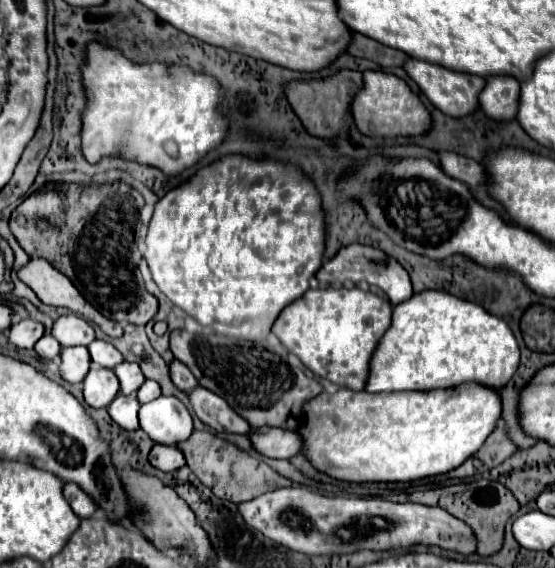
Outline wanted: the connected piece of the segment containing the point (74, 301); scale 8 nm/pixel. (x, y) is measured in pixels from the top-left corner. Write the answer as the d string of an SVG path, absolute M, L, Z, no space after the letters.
M41 257L29 259L29 263L17 271L17 277L29 285L43 303L53 307L67 307L73 313L83 315L87 321L99 325L101 331L105 331L109 337L119 337L123 333L123 327L117 321L103 317L93 305L89 305L75 289L75 285L49 261Z

